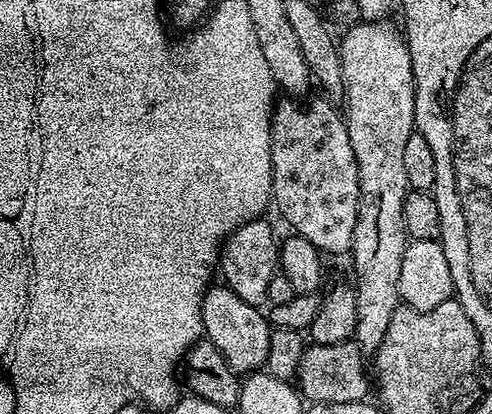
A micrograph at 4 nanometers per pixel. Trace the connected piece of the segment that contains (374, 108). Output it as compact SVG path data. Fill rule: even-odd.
M388 20L357 21L345 29L348 31L345 32L344 39L341 37L338 42L344 81L342 113L350 136L350 148L354 148L354 160L358 164L360 181L358 220L354 224L354 240L350 251L352 266L357 274L356 284L354 283L357 300L354 341L368 356L375 355L382 344L382 336L386 336L386 328L390 326L390 316L394 316L394 312L402 304L398 292L398 275L402 273L402 256L410 241L406 232L406 219L402 217L402 204L406 204L406 196L410 189L403 158L406 140L410 140L416 129L414 116L416 85L405 35L397 27L396 31L391 24L392 22Z

